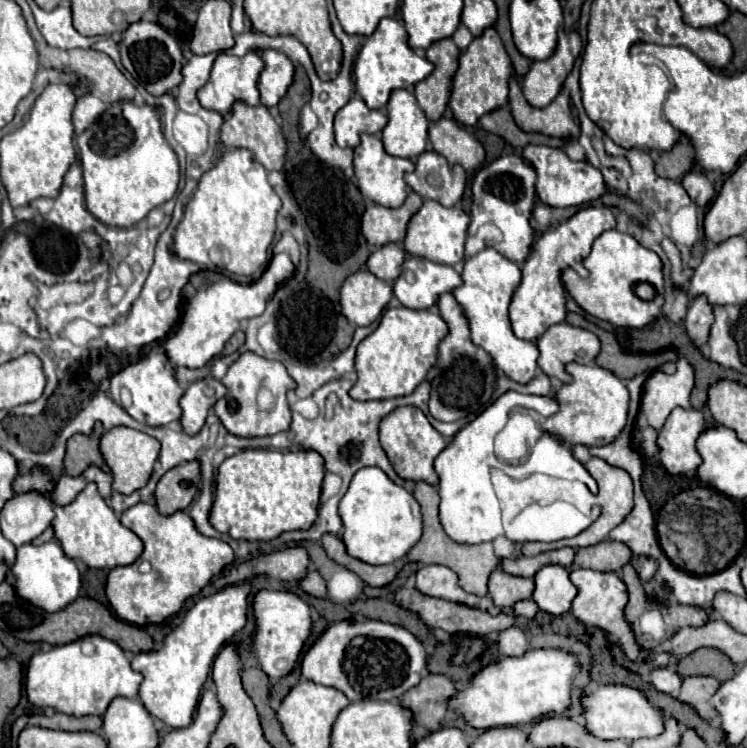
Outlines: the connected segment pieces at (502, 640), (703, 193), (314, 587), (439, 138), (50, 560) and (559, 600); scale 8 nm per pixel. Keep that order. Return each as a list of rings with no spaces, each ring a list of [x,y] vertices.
[[[508,627],[508,629],[500,631],[496,641],[498,641],[498,653],[506,655],[506,657],[516,657],[530,649],[528,637],[518,627]]]
[[[690,171],[684,175],[682,179],[682,187],[686,189],[688,197],[698,205],[698,207],[706,207],[712,197],[714,197],[714,187],[708,181],[704,171]]]
[[[310,569],[306,573],[306,577],[300,581],[300,589],[306,591],[306,593],[310,593],[310,595],[314,595],[314,597],[320,597],[320,599],[326,597],[326,583],[320,577],[320,573],[314,571],[314,569]]]
[[[438,119],[432,129],[428,127],[428,137],[432,147],[448,159],[452,165],[462,165],[470,175],[484,163],[486,151],[482,143],[470,135],[454,119]]]
[[[48,541],[42,545],[24,543],[16,549],[16,559],[8,569],[8,577],[16,589],[16,595],[24,601],[48,611],[56,613],[70,605],[80,591],[80,573],[72,559],[68,559],[58,545],[58,541]]]
[[[546,565],[534,575],[534,603],[540,611],[550,615],[562,615],[570,611],[570,605],[576,597],[576,587],[568,577],[568,571],[560,565]]]

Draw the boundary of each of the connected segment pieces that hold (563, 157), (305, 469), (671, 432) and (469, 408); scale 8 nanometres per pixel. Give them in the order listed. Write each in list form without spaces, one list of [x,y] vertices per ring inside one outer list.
[[[526,145],[522,151],[524,163],[534,167],[536,171],[536,195],[542,203],[550,207],[570,207],[570,205],[582,205],[588,201],[598,199],[604,191],[604,179],[596,167],[592,167],[588,161],[572,161],[562,149],[552,149],[546,145]]]
[[[246,449],[222,461],[210,523],[232,539],[270,541],[284,531],[310,529],[316,521],[324,461],[316,451]]]
[[[676,409],[670,413],[670,417],[666,419],[664,427],[658,431],[658,463],[672,475],[680,475],[680,473],[690,473],[696,471],[698,465],[702,463],[698,451],[696,451],[696,439],[700,437],[700,433],[704,431],[704,415],[696,409],[684,411],[684,409]]]
[[[442,293],[438,297],[438,309],[442,319],[448,325],[448,335],[440,341],[438,345],[438,367],[440,371],[440,383],[438,383],[438,397],[430,397],[428,407],[430,415],[438,421],[460,421],[460,419],[472,419],[480,415],[490,403],[496,387],[496,375],[492,369],[494,367],[490,355],[482,349],[476,347],[470,341],[470,329],[468,329],[468,319],[462,311],[462,307],[456,303],[452,293]]]

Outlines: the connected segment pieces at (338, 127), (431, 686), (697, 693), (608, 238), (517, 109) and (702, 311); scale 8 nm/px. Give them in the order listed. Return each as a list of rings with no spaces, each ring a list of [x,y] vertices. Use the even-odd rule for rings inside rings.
[[[354,95],[334,117],[334,135],[340,147],[356,147],[362,133],[380,133],[386,125],[382,111],[372,111],[366,103]]]
[[[424,675],[422,681],[400,697],[400,705],[412,711],[414,725],[436,731],[446,713],[446,701],[456,693],[454,683],[444,675]]]
[[[688,677],[682,683],[678,701],[692,705],[696,709],[696,713],[704,721],[716,725],[718,715],[716,715],[716,709],[712,707],[712,703],[710,703],[712,695],[716,693],[716,687],[720,687],[718,679],[712,679],[712,677]]]
[[[608,229],[594,239],[594,245],[588,257],[582,261],[588,269],[588,277],[582,279],[574,269],[562,271],[562,285],[572,295],[572,299],[590,315],[610,321],[616,327],[636,327],[642,329],[650,325],[658,315],[662,315],[664,303],[664,279],[662,279],[662,263],[658,255],[646,247],[642,247],[628,233],[620,233],[618,229]],[[646,281],[654,287],[656,295],[652,301],[642,301],[634,295],[634,285]]]
[[[516,77],[510,79],[510,109],[516,125],[522,131],[534,131],[544,133],[550,137],[570,139],[574,129],[574,117],[570,109],[570,95],[560,93],[546,109],[532,107],[520,89],[520,83]]]
[[[704,297],[694,299],[694,303],[690,305],[688,315],[684,319],[684,327],[686,327],[688,337],[694,341],[694,345],[698,349],[704,349],[704,345],[708,343],[708,333],[710,333],[712,321],[714,321],[712,305]]]

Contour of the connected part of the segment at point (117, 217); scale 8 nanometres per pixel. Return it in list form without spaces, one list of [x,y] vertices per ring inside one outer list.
[[[130,101],[114,103],[82,135],[76,137],[76,143],[84,173],[86,207],[98,221],[112,227],[132,227],[140,223],[154,207],[174,197],[180,181],[180,167],[176,153],[172,151],[162,133],[160,113],[156,111],[156,107],[138,107]]]

